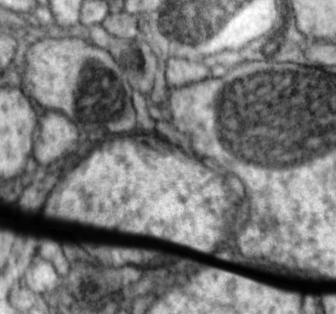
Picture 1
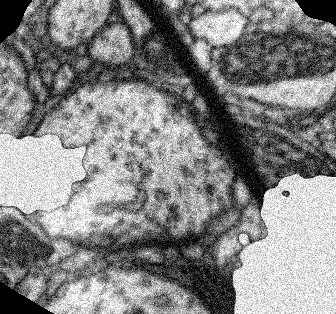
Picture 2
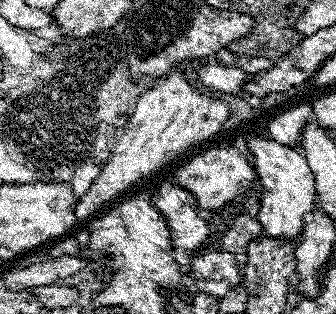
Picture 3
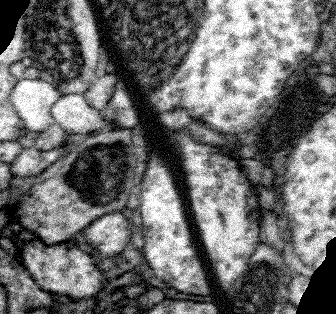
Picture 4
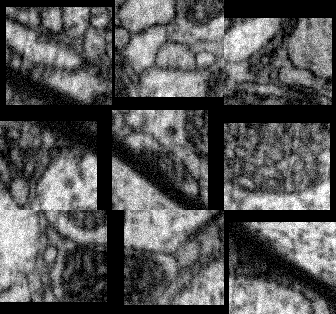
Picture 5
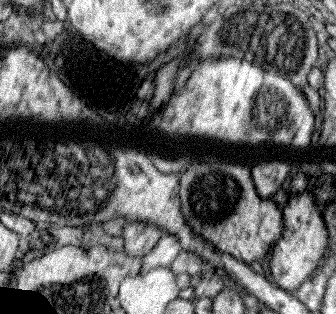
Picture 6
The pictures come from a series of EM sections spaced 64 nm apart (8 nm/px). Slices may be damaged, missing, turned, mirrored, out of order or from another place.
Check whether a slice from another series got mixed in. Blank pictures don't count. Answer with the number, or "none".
3

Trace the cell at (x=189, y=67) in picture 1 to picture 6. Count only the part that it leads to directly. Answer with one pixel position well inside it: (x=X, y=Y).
(x=142, y=240)

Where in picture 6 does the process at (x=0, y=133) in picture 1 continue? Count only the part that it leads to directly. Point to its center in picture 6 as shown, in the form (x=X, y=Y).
(x=302, y=231)

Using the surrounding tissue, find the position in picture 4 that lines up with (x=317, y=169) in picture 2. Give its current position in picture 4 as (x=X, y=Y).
(x=127, y=3)

